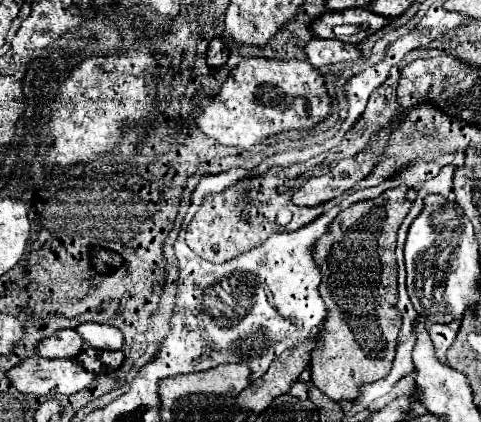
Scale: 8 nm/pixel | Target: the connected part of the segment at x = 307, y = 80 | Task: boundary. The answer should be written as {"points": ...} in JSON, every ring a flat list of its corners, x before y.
{"points":[[244,58,240,66,230,70,222,94,214,100,198,94,194,104,202,108,196,126,206,136,216,138,224,146,238,146,244,150,286,130,312,130,332,114,332,96,328,94,326,80,318,68,310,66,306,60]]}

